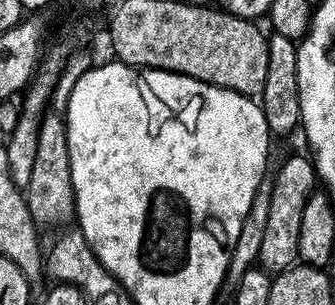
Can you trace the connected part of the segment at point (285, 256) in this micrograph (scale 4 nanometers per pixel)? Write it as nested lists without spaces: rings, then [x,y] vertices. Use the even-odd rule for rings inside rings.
[[[295,154],[283,162],[271,182],[271,207],[269,208],[269,228],[265,228],[265,240],[261,240],[258,265],[267,274],[274,276],[299,262],[297,236],[301,236],[301,212],[311,194],[317,190],[315,163],[310,157]]]

